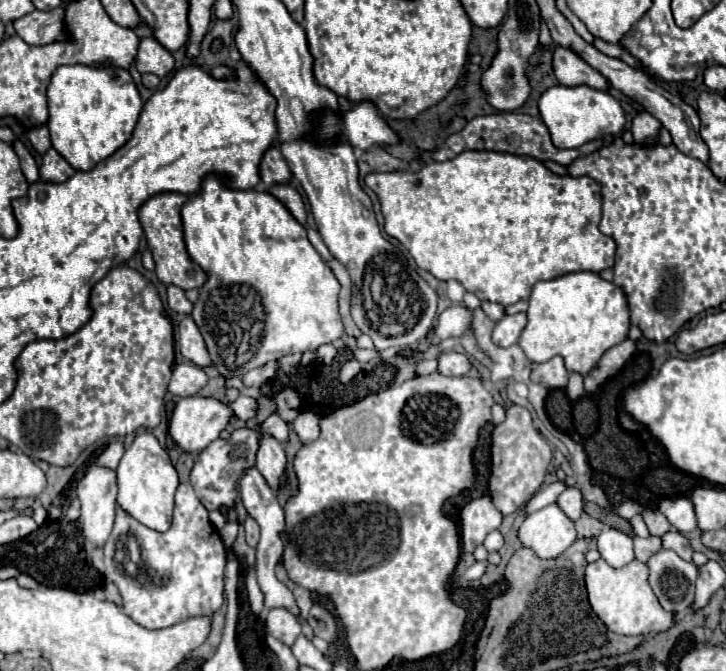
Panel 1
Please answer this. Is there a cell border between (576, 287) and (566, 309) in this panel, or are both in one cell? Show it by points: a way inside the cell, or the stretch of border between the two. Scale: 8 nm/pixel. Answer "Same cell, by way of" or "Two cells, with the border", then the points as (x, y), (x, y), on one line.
Same cell, by way of (570, 298)

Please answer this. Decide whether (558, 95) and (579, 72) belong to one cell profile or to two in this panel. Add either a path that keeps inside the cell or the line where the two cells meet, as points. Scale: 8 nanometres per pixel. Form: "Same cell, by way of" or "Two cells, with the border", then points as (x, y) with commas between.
Two cells, with the border (558, 83), (564, 84), (565, 86), (587, 85), (592, 86), (597, 90), (608, 91)

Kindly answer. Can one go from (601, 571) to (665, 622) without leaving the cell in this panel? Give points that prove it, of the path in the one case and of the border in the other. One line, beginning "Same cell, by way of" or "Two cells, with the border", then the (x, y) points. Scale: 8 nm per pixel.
Same cell, by way of (634, 596)

